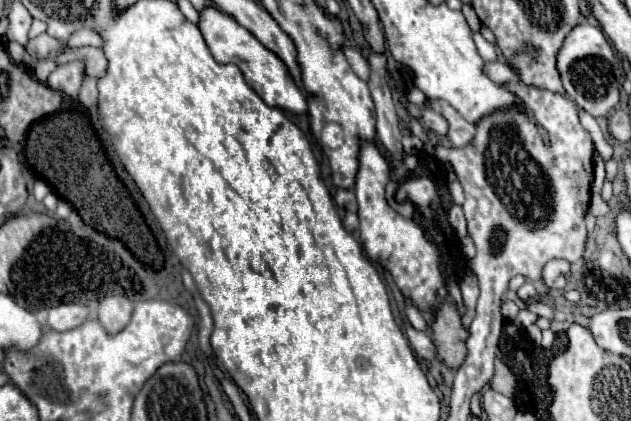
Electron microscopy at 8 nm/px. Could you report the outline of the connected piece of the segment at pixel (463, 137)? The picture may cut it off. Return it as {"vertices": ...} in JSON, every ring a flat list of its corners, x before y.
{"vertices":[[429,100,429,106,431,106,435,112,439,112,441,116,445,116,445,120,449,120,447,140,449,140,453,146,461,148,461,146,465,146,465,144,469,144,469,142,473,140,475,126,469,124,465,118,461,118,461,114,459,114,453,106,445,104,445,100]]}

